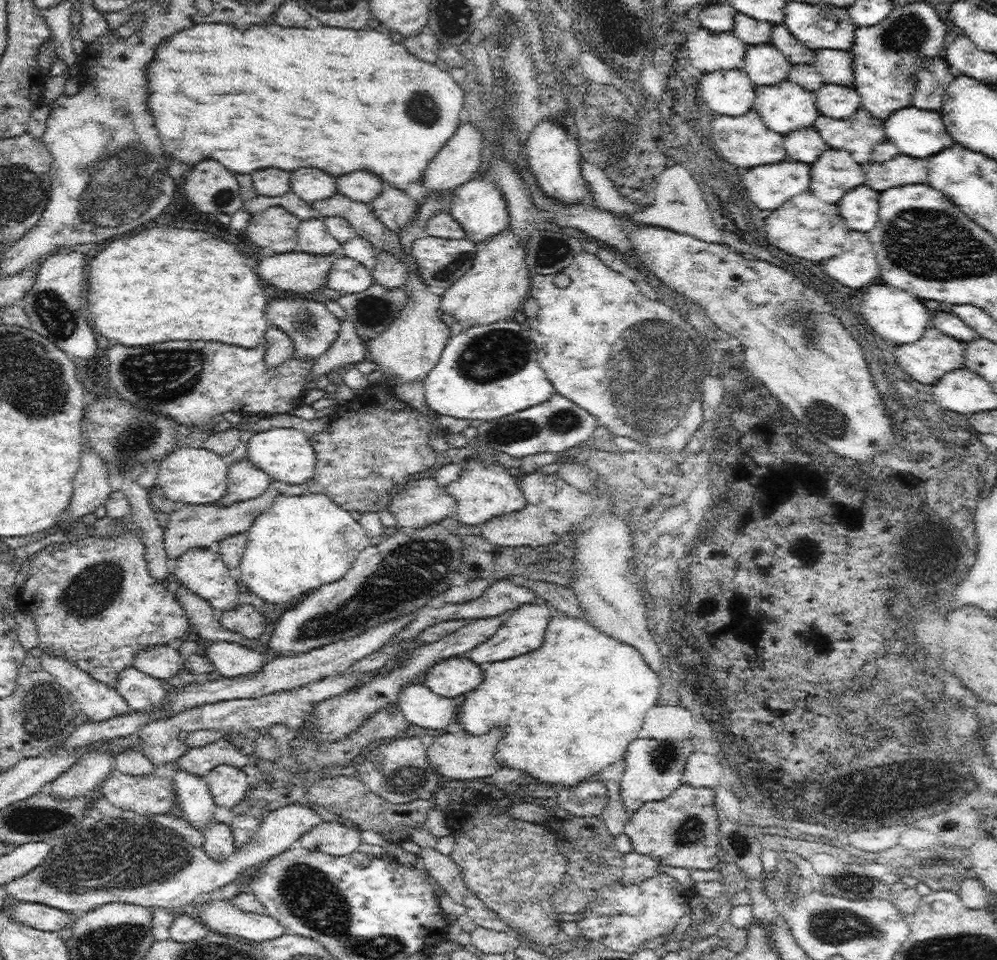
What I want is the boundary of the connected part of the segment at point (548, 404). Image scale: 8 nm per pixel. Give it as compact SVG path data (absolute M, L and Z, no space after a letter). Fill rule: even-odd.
M560 393L536 406L494 420L483 421L477 427L476 440L489 452L505 452L522 458L537 452L562 452L572 446L581 445L593 436L598 419Z

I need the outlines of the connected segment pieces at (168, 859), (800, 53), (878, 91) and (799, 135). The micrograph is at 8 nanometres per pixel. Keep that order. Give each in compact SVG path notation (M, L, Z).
M290 804L282 806L261 818L256 834L223 860L214 860L205 853L202 847L188 843L184 836L176 833L166 822L168 816L155 816L154 820L132 811L119 818L100 820L94 828L82 828L82 834L66 836L64 844L52 846L48 857L36 865L24 876L9 880L4 888L6 894L17 901L35 902L48 905L69 913L88 912L97 906L111 902L126 902L143 907L163 907L172 911L181 911L198 898L212 895L219 888L234 882L237 876L247 868L259 868L260 863L282 854L298 842L314 825L322 820L320 815L308 806Z
M783 22L773 26L769 42L788 59L790 64L801 65L814 62L816 51L796 40Z
M912 2L891 11L879 23L857 26L849 50L853 60L852 86L860 95L860 106L881 120L887 119L894 110L911 106L916 68L941 56L947 31L946 24L928 2Z
M814 126L790 132L783 142L788 158L798 160L798 162L808 162L808 164L816 162L820 155L829 148Z

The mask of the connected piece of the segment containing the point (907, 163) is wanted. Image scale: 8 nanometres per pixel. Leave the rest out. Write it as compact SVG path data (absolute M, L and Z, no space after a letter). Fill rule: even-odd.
M896 156L888 162L869 162L866 170L866 186L872 190L888 190L904 184L927 183L928 162L924 158Z

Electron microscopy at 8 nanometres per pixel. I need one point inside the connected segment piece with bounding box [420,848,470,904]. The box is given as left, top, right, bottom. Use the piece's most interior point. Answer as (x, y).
(442, 868)

